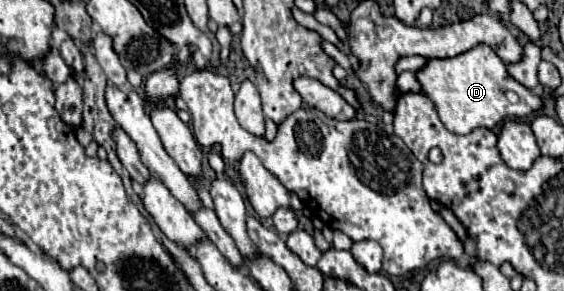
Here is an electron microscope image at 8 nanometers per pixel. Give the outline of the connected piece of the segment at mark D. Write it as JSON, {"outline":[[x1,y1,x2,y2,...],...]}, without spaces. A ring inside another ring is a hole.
{"outline":[[477,45,475,49,451,59,429,59,417,73,417,79,423,85,423,93,435,103,443,125,451,133,471,133,477,127,493,129,505,121,527,117,543,107,541,97,519,85,509,75,507,65,489,45],[505,91,515,91,519,95,519,103,511,103,505,97]]}

